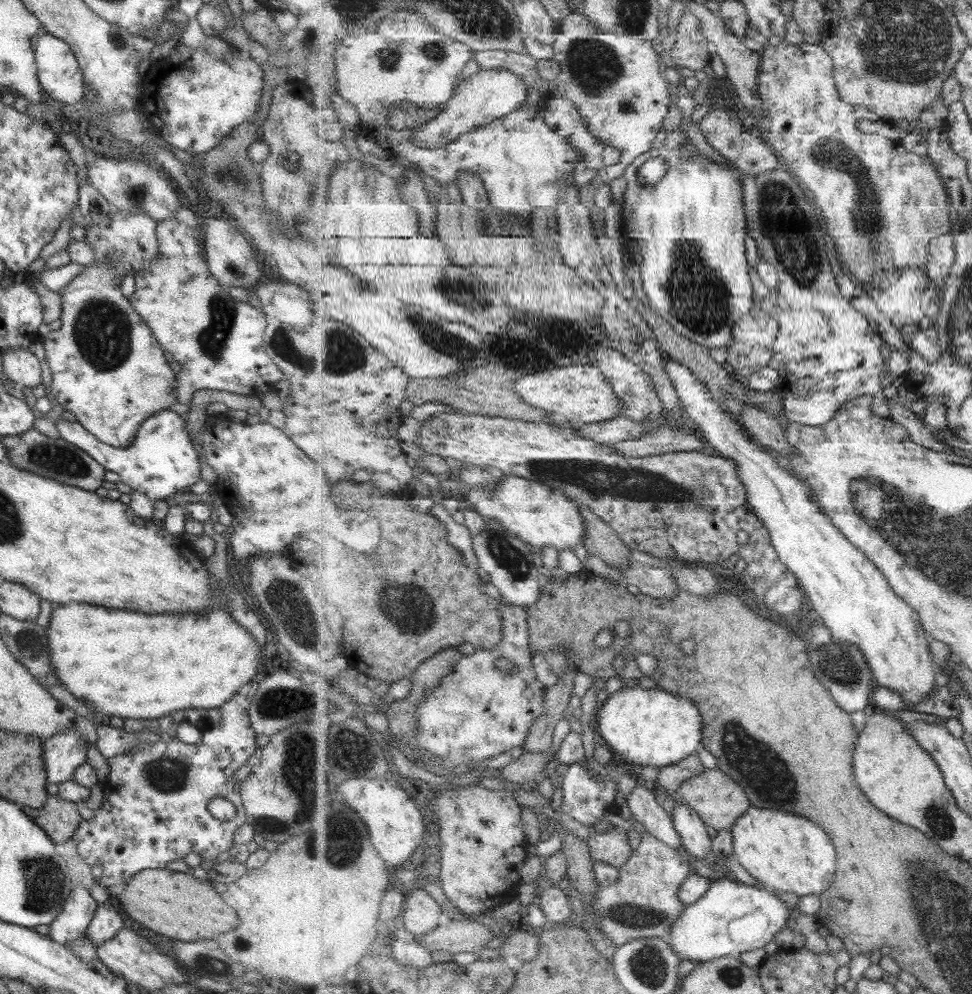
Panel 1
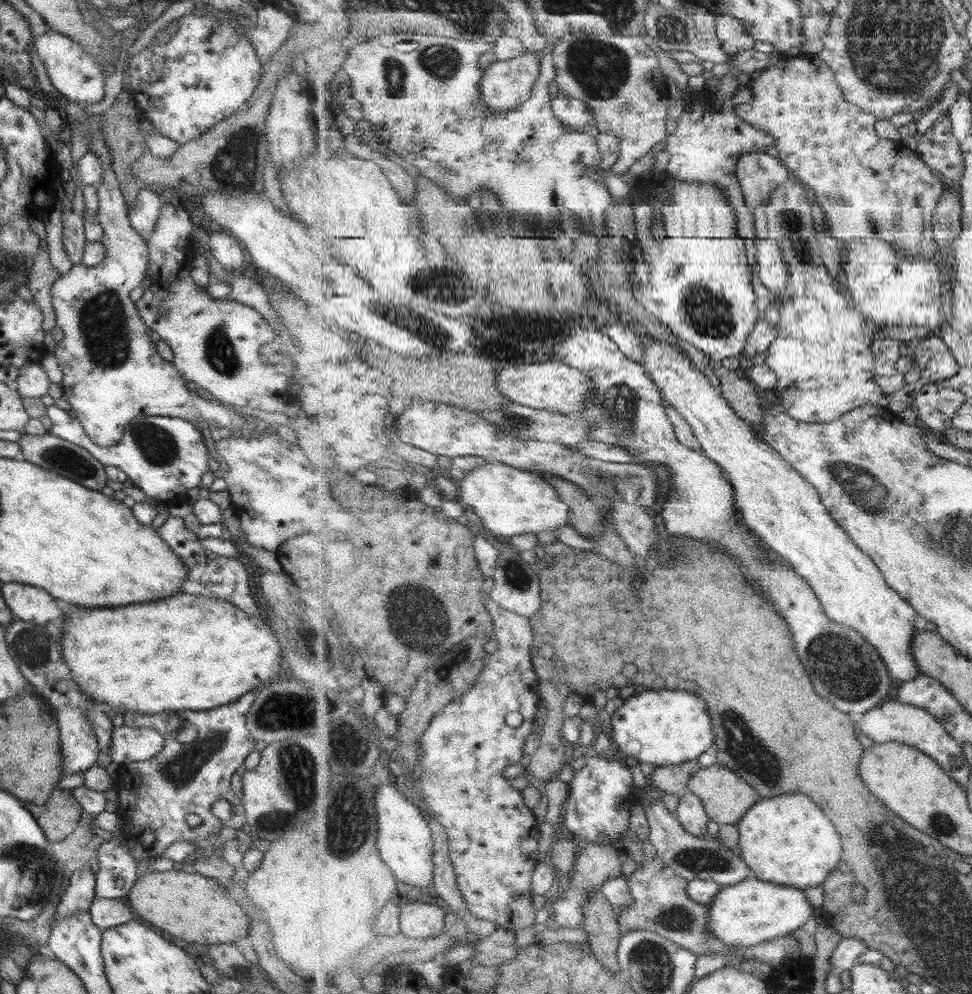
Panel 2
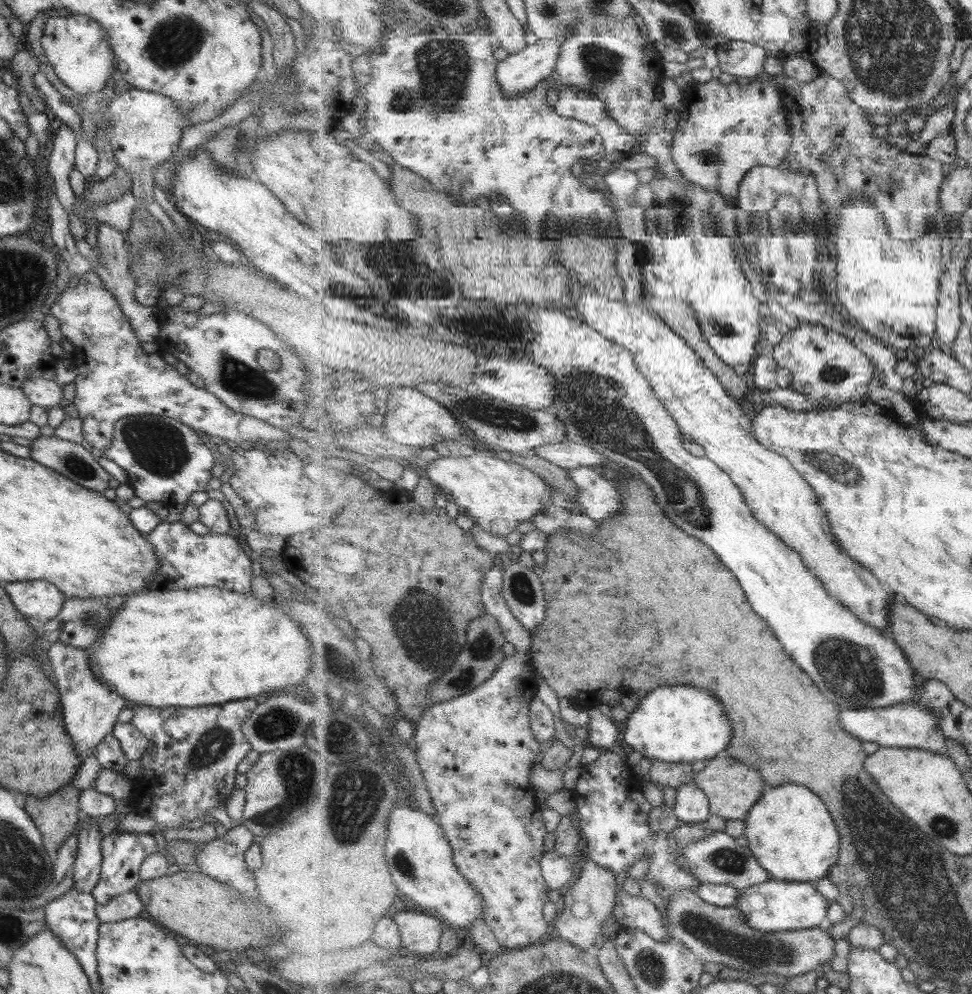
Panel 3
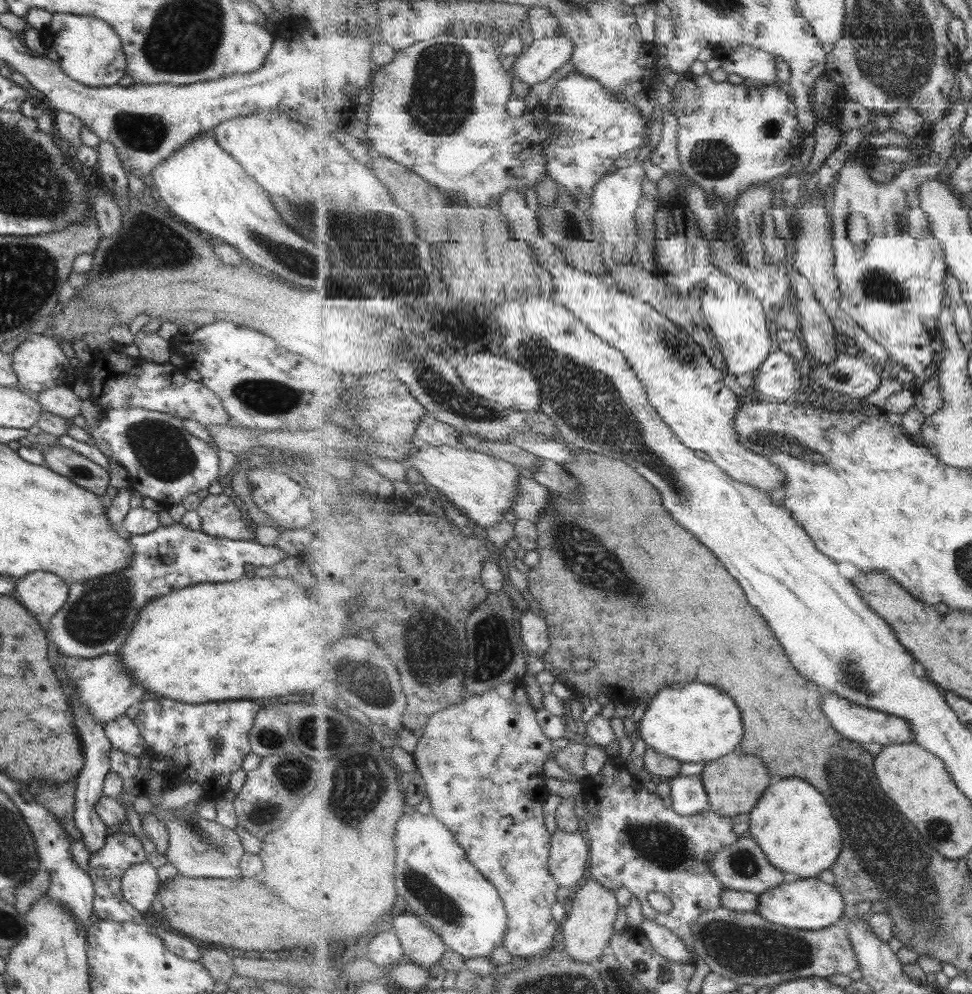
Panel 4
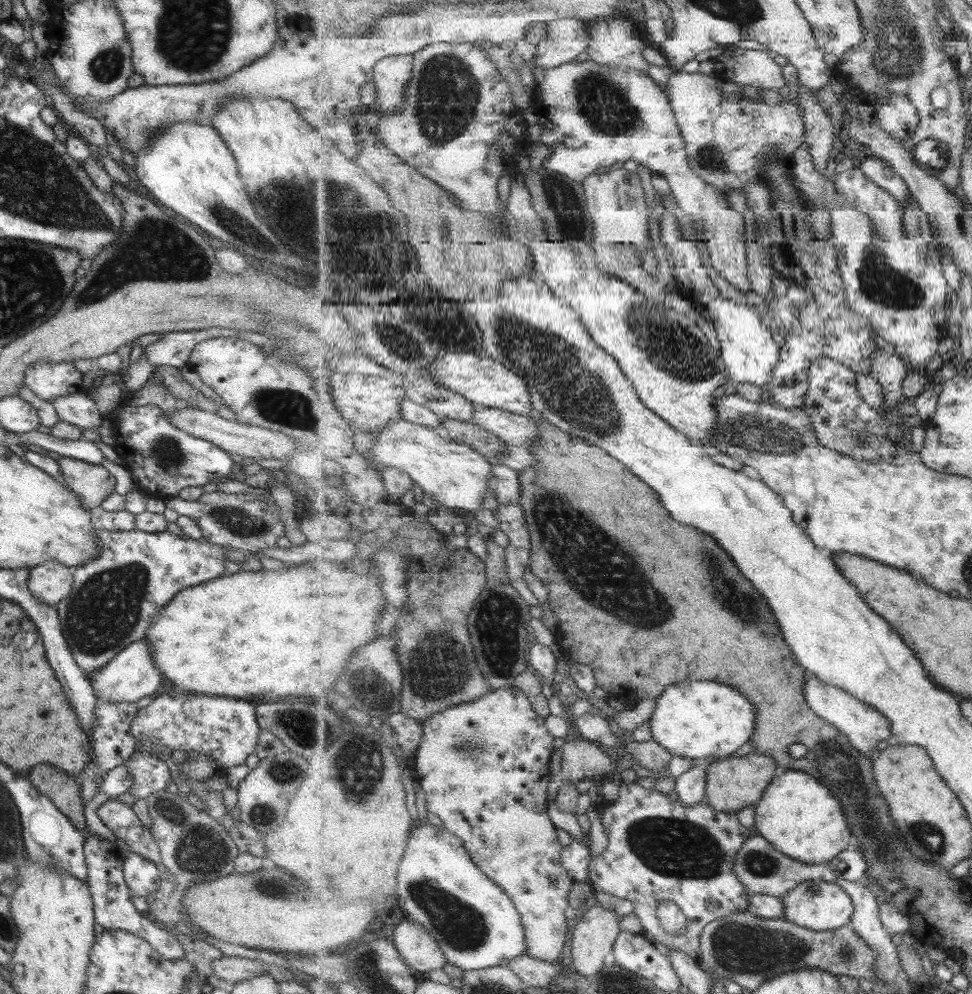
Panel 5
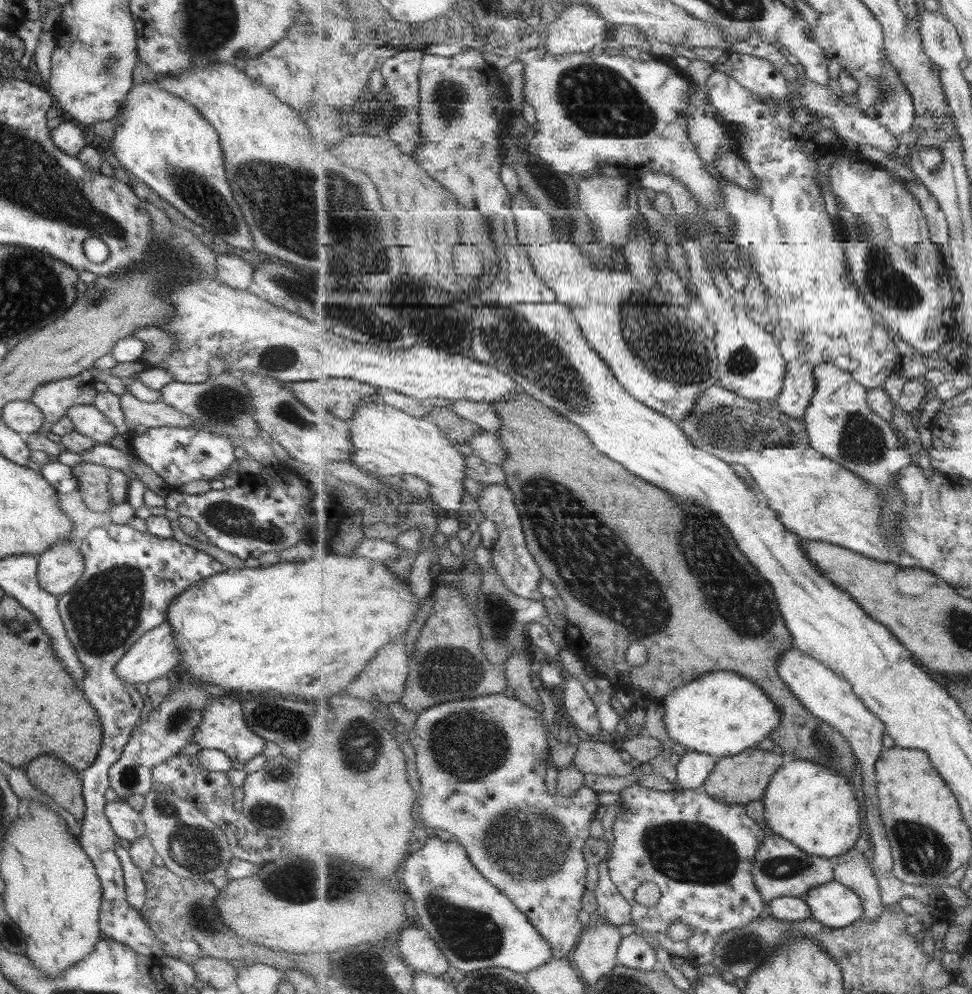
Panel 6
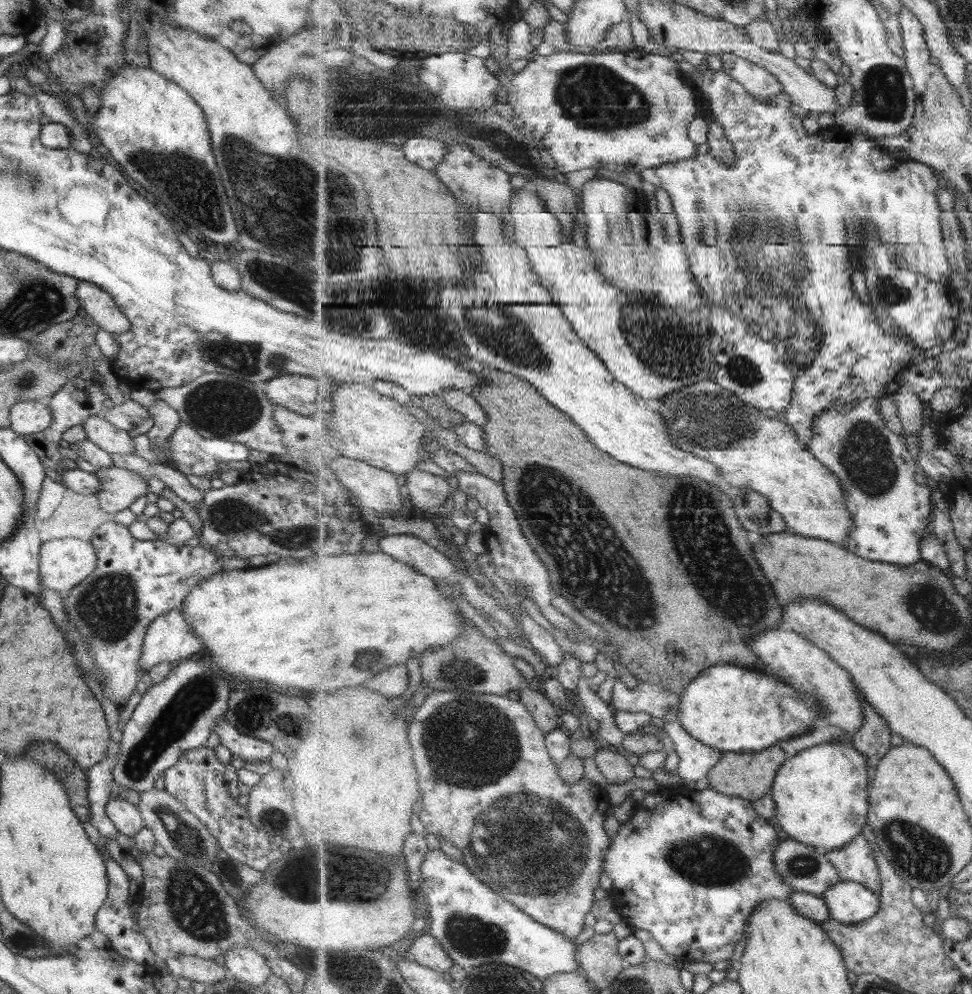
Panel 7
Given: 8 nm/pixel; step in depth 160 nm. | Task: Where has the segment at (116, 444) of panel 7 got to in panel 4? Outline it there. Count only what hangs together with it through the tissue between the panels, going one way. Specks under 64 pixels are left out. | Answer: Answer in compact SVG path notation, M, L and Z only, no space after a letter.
M67 386L47 387L34 394L34 399L38 402L41 411L59 418L72 419L79 414L81 400Z

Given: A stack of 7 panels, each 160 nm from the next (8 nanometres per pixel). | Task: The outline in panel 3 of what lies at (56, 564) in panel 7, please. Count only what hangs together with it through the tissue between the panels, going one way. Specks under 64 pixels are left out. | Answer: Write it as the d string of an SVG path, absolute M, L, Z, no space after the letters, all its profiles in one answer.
M46 581L9 582L1 584L1 588L3 588L3 591L5 591L11 604L19 614L23 614L25 619L36 618L39 622L43 622L43 624L55 618L65 601L64 595L59 593L55 586Z

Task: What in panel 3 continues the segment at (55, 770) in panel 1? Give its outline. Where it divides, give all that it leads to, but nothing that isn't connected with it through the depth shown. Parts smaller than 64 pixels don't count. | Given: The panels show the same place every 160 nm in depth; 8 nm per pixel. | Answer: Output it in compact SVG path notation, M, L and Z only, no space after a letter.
M64 642L50 643L46 650L47 660L51 664L60 698L61 718L66 733L71 739L78 759L82 762L90 754L94 754L99 741L112 732L116 723L119 710L124 707L125 701L109 690L103 684L99 684L91 674L89 668L89 652L69 646Z

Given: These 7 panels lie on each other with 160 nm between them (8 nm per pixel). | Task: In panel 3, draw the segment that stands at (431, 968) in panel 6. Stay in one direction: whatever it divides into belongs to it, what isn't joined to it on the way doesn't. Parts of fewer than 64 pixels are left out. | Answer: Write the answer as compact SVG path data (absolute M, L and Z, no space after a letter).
M400 911L394 919L400 928L402 946L408 953L428 957L440 956L441 934L447 928L443 920L421 911Z

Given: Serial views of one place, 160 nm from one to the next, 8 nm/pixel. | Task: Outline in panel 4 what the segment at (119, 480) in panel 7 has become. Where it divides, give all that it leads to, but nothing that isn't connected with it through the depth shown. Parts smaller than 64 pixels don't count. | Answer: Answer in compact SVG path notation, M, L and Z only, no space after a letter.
M54 444L43 450L43 462L47 469L63 475L67 480L78 484L93 494L105 493L108 485L108 471L103 470L82 454L70 448Z

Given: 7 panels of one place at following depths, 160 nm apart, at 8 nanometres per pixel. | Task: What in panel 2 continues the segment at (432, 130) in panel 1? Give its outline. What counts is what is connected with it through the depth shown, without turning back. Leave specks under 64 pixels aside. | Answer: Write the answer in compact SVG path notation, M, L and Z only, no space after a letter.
M526 50L521 57L491 62L485 69L485 76L483 76L483 82L481 82L483 103L487 104L487 107L493 113L507 113L524 105L531 98L534 85L541 76L543 66L541 60L543 58L541 59L537 54Z

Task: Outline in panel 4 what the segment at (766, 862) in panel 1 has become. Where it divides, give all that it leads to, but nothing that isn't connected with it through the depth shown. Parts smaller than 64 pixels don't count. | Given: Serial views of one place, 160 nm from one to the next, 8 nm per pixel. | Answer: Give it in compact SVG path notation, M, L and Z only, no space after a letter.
M773 776L766 793L750 812L750 817L749 835L763 849L769 862L779 870L783 870L789 878L818 877L823 870L831 869L842 853L843 830L834 815L833 807L818 787L799 777Z

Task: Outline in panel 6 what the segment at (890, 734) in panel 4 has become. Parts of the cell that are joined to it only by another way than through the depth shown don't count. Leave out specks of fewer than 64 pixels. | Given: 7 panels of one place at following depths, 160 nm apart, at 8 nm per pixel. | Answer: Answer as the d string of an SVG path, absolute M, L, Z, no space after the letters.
M795 646L781 655L778 671L781 678L807 707L807 710L834 726L850 742L855 756L859 760L860 768L863 768L863 772L865 772L863 790L869 798L867 804L869 804L869 808L877 808L878 790L875 770L876 762L884 749L881 742L886 733L886 724L854 693L854 686L845 677Z

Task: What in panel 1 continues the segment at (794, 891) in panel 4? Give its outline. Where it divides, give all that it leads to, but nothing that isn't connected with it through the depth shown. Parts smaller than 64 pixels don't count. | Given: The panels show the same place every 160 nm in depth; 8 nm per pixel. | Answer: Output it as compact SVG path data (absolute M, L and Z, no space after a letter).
M692 872L687 880L681 885L678 895L683 904L686 904L685 910L674 922L670 935L667 938L672 949L686 960L696 962L712 961L724 956L739 958L739 954L757 950L775 940L775 934L787 926L789 920L789 908L781 898L777 897L777 891L757 885L749 886L739 883L735 878L721 878L717 881L711 881L699 874Z

